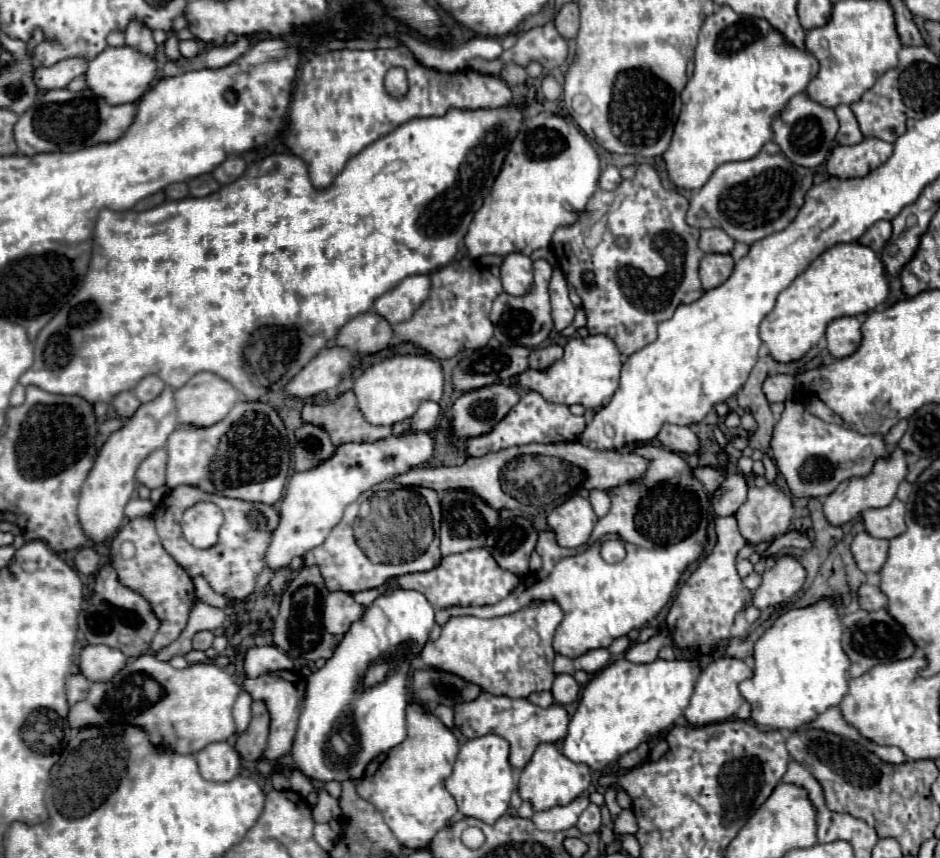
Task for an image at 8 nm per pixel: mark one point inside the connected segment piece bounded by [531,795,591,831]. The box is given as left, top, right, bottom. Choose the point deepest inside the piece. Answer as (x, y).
(559, 818)

